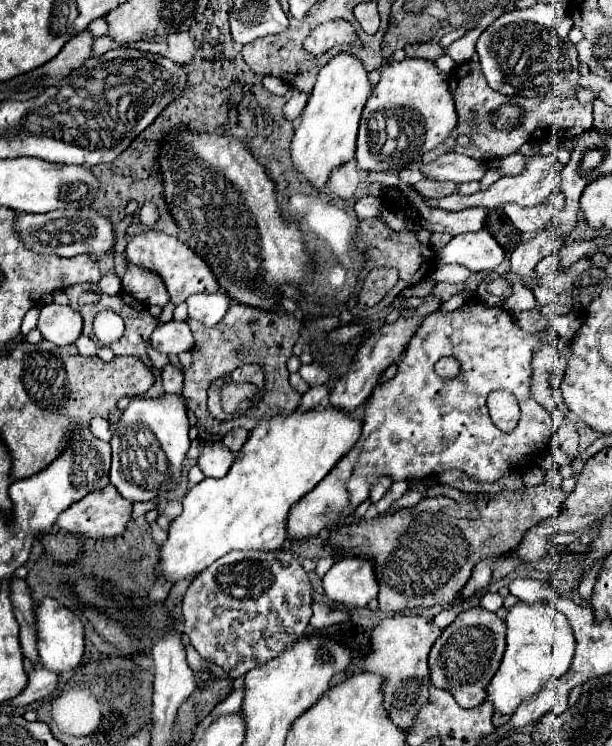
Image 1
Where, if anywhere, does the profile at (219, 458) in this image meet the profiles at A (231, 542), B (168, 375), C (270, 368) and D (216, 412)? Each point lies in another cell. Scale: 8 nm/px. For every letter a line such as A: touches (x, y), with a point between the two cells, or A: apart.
A: touches (226, 473)
B: apart
C: touches (212, 442)
D: apart

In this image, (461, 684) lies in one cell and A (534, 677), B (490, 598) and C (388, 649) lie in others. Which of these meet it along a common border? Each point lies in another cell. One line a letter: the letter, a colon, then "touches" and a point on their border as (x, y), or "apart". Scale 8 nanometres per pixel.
A: touches (501, 659)
B: touches (486, 609)
C: touches (428, 656)

